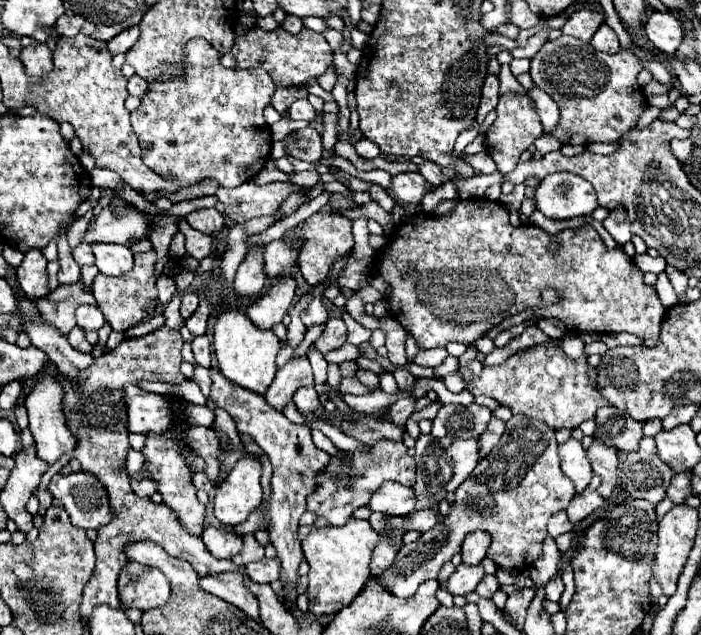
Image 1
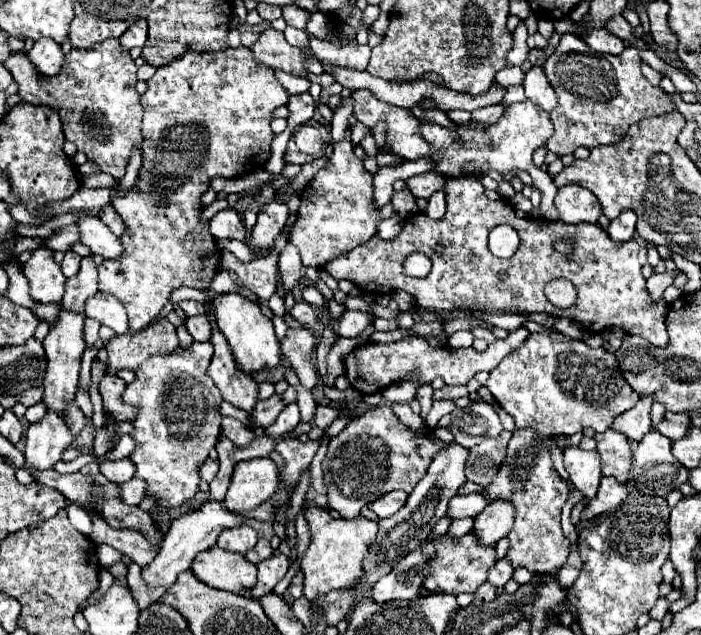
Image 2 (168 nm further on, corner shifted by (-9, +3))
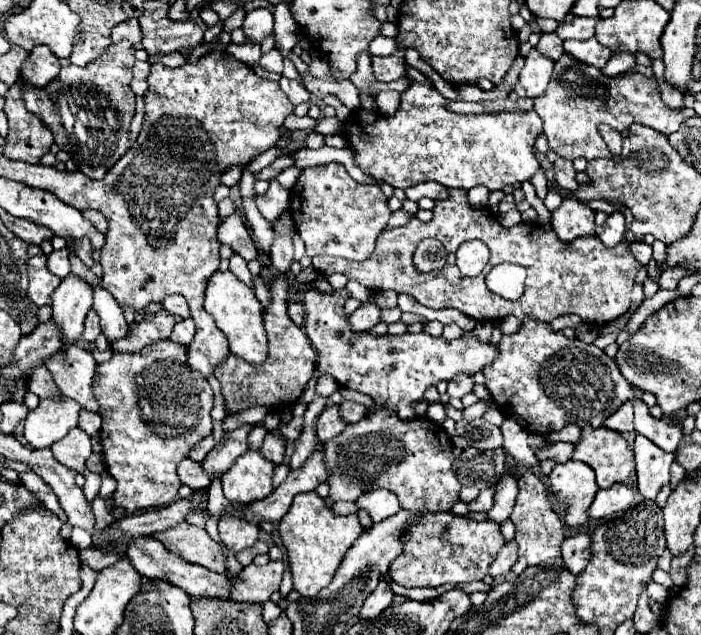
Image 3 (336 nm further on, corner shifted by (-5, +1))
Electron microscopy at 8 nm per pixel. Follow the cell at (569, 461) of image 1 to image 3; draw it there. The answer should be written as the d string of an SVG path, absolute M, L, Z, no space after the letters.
M569 459L553 467L549 475L549 491L557 499L559 513L563 513L561 523L579 527L589 521L589 507L599 487L589 465Z

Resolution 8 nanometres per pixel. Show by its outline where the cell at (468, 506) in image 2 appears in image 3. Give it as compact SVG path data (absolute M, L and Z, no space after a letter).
M483 489L475 501L469 503L471 511L489 511L493 507L493 489Z

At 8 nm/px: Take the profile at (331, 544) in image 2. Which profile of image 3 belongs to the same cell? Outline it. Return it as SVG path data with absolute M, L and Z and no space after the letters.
M315 491L299 493L275 529L285 547L285 559L293 575L293 589L305 597L313 597L325 585L329 585L341 557L363 531L357 515L335 515Z

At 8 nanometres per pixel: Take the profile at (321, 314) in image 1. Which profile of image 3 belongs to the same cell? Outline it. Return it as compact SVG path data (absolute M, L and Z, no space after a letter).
M289 303L289 317L295 321L297 327L303 327L303 321L305 321L303 305L301 303Z

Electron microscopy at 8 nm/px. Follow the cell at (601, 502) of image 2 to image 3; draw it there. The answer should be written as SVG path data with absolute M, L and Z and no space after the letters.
M615 483L609 489L597 491L589 513L591 513L591 519L603 519L619 511L629 511L633 503L635 503L635 491L629 485Z

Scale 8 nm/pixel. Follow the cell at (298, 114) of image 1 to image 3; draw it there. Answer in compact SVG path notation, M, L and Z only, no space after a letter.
M281 77L281 79L279 79L279 87L281 87L281 91L287 95L287 99L289 99L293 105L305 103L305 101L309 99L309 91L303 87L301 81Z

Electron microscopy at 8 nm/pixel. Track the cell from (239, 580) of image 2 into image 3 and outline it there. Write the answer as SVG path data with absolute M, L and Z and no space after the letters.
M181 523L173 529L167 529L165 533L155 533L155 537L171 553L185 557L185 561L207 567L217 573L225 573L225 557L221 553L221 547L207 535L205 529Z

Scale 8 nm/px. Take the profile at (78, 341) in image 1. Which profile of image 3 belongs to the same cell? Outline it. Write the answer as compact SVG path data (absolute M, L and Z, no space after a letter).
M91 309L87 313L87 319L85 319L85 331L83 331L83 339L85 341L95 341L95 337L101 333L99 329L99 317L97 317L97 311Z

